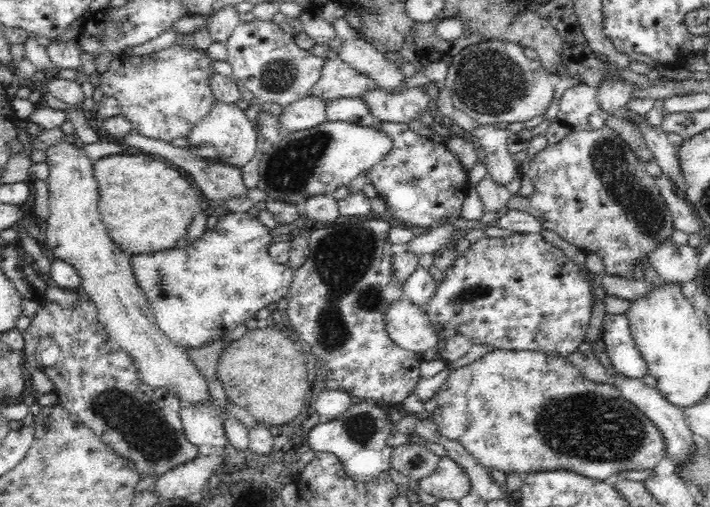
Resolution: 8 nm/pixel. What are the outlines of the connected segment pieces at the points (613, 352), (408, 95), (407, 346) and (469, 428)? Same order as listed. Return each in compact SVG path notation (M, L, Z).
M606 313L601 332L601 339L606 345L607 355L616 372L626 378L642 378L649 374L646 361L630 332L628 317L624 313Z
M409 85L402 92L392 93L386 89L376 88L362 94L370 113L381 122L405 123L408 125L433 106L434 93L430 85Z
M406 298L392 302L384 319L390 339L400 350L421 353L438 344L438 333L428 315Z
M489 350L480 359L452 370L434 399L436 409L430 417L436 423L438 432L448 440L458 440L476 458L476 461L488 470L502 470L506 475L520 474L523 476L526 473L542 472L542 470L570 470L588 478L610 481L618 474L624 474L628 470L653 469L666 456L664 437L651 420L648 420L634 404L626 400L614 385L592 382L584 378L576 365L562 355L549 355L533 350Z

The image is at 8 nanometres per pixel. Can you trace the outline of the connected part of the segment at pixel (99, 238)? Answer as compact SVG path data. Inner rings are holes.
M63 138L54 146L44 150L47 155L46 163L50 165L50 176L48 177L49 188L49 217L46 229L43 231L41 244L50 254L50 257L58 258L70 264L79 274L80 293L96 305L100 326L109 334L110 338L118 343L134 360L137 366L137 377L139 380L152 388L163 388L169 390L181 399L182 406L196 406L213 400L210 395L208 381L196 368L190 355L186 353L187 348L176 346L162 329L154 317L154 309L144 297L142 289L136 283L133 267L131 266L131 254L124 252L108 234L105 224L101 221L98 211L99 189L94 177L94 164L86 157L84 151L77 141Z

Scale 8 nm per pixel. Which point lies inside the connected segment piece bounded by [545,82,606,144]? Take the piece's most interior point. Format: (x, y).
(579, 110)

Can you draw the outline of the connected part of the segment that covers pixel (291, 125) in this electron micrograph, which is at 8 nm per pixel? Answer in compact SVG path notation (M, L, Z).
M308 94L304 98L284 106L283 113L279 116L278 120L284 130L290 133L319 126L327 122L327 102L324 99Z

